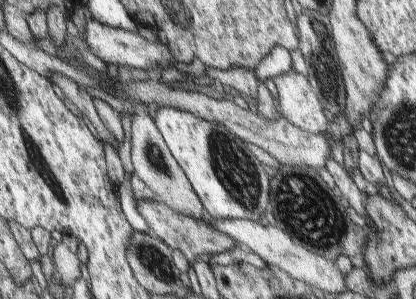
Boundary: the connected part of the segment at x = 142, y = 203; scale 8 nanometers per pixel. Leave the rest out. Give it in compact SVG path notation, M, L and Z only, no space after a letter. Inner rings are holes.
M138 199L135 201L135 208L145 221L148 232L153 237L159 238L170 249L182 252L191 264L201 256L207 259L209 255L229 252L233 246L236 246L236 242L233 242L232 238L217 232L216 227L211 224L211 220L206 217L201 220L189 218L184 214L177 214L177 211L172 211L165 204L155 200Z

